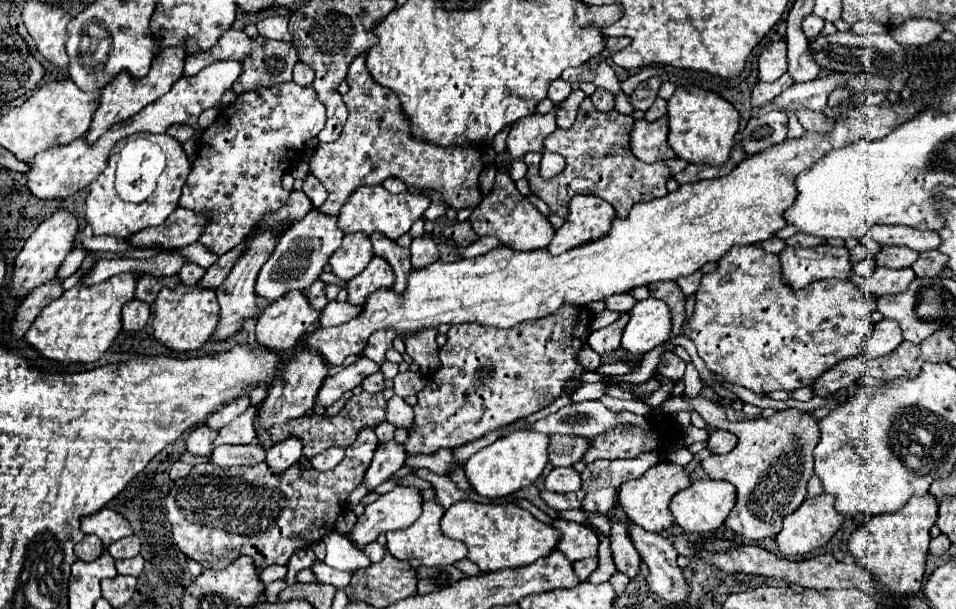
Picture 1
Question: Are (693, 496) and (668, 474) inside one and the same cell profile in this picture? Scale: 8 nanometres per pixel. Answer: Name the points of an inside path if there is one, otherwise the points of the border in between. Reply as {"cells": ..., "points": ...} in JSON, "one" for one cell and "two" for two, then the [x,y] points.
{"cells":"two","points":[[675,523],[674,516],[669,508],[672,497],[676,493],[687,489],[691,483]]}

